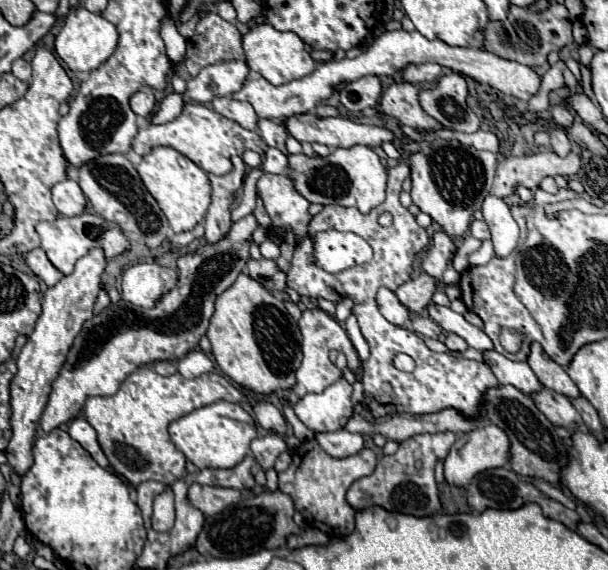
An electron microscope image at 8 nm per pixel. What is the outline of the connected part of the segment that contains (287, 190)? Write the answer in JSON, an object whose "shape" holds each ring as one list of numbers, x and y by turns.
{"shape":[[263,174,257,182,257,192,273,220,273,230,281,234,281,228,289,226,299,242,307,234,311,216,307,212,309,202,293,190,291,180,279,174]]}

